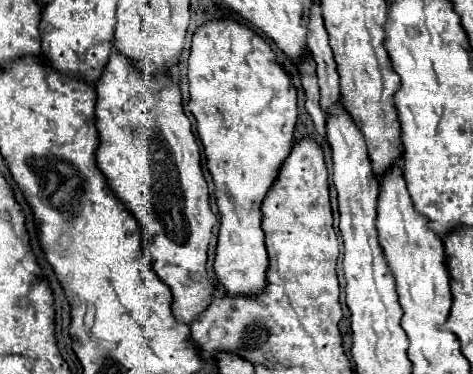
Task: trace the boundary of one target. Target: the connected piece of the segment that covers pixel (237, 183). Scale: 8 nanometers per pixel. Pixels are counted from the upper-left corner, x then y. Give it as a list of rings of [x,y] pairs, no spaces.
[[[214,18],[202,24],[192,36],[188,58],[190,102],[188,108],[196,118],[196,130],[204,144],[206,164],[214,178],[216,202],[220,210],[220,234],[216,246],[214,272],[228,294],[252,296],[266,286],[268,254],[264,232],[260,228],[260,200],[278,176],[278,170],[294,144],[294,126],[298,120],[298,90],[292,86],[284,66],[276,60],[272,46],[252,28],[228,18]]]

